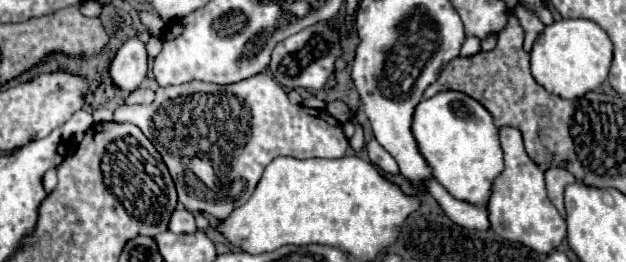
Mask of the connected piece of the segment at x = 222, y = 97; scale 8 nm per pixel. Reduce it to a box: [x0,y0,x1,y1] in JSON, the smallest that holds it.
[114,74,348,220]

